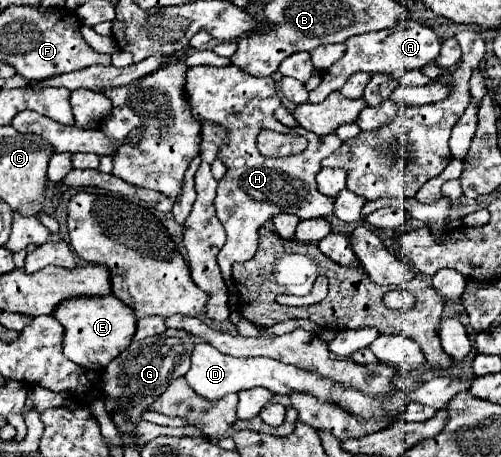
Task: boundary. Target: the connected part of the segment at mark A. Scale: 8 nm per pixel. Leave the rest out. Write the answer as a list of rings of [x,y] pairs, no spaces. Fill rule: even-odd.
[[[406,20],[406,22],[398,22],[396,28],[392,30],[382,30],[382,32],[366,32],[366,34],[358,34],[356,38],[348,38],[346,44],[346,52],[344,56],[334,62],[328,70],[324,70],[320,74],[322,82],[316,90],[310,92],[308,102],[318,104],[322,100],[326,100],[326,96],[334,90],[340,90],[344,86],[344,82],[348,80],[348,76],[352,76],[354,72],[384,72],[384,74],[392,74],[396,70],[414,70],[414,68],[422,68],[428,62],[436,60],[440,54],[440,38],[426,26],[414,22],[414,20]]]

